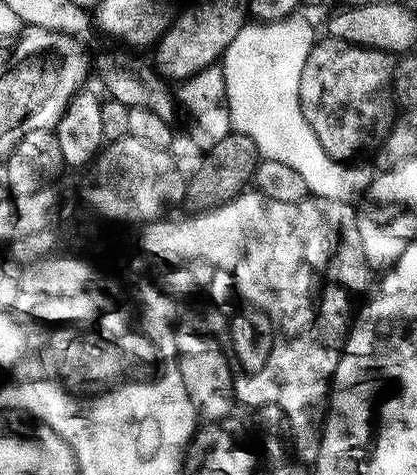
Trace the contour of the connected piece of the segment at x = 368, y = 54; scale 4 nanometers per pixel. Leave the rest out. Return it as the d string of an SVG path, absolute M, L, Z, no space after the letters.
M326 37L319 40L311 49L311 53L306 59L306 67L302 67L302 83L298 83L298 95L300 96L300 106L302 107L302 115L306 115L306 123L310 123L310 131L314 131L314 135L318 135L318 143L322 143L322 147L328 152L335 161L345 163L351 162L359 153L364 153L367 149L379 146L388 140L388 133L392 130L394 122L394 112L392 113L392 103L394 105L394 97L390 92L390 86L394 81L394 57L389 52L380 49L373 49L369 46L353 45L342 39Z

